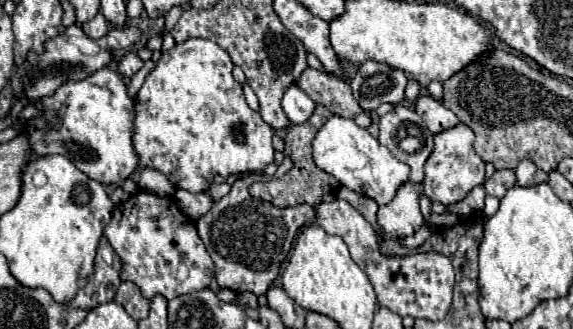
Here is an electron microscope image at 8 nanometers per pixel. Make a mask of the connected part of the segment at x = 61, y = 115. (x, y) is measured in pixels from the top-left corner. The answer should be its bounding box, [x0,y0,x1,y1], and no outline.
[23,68,137,184]

